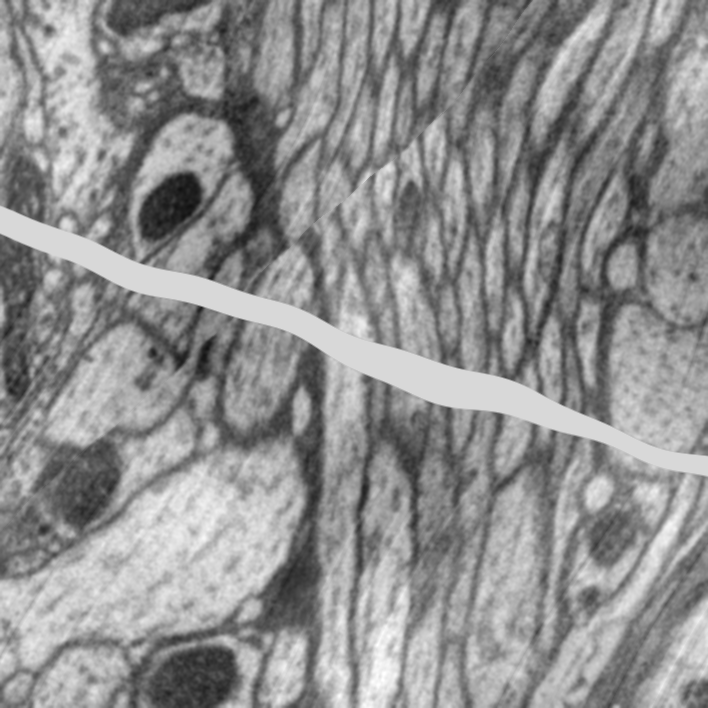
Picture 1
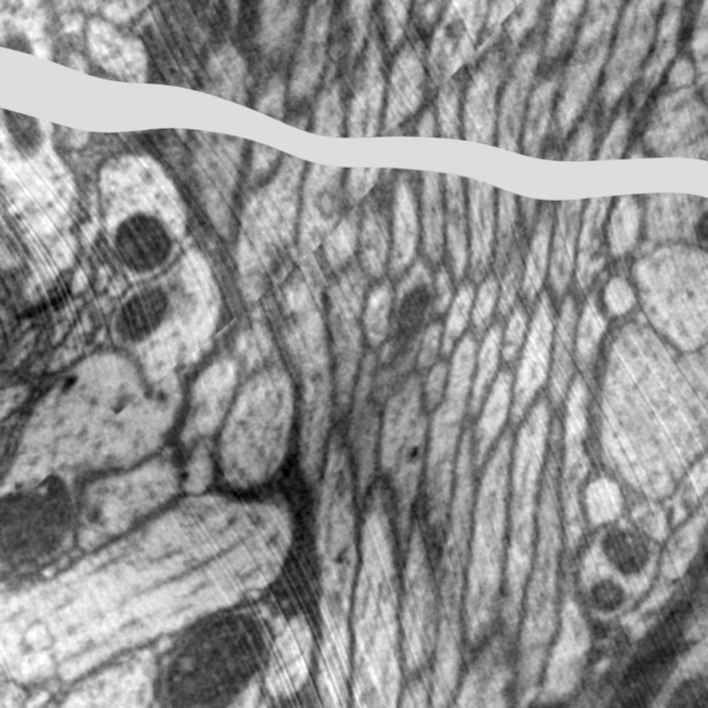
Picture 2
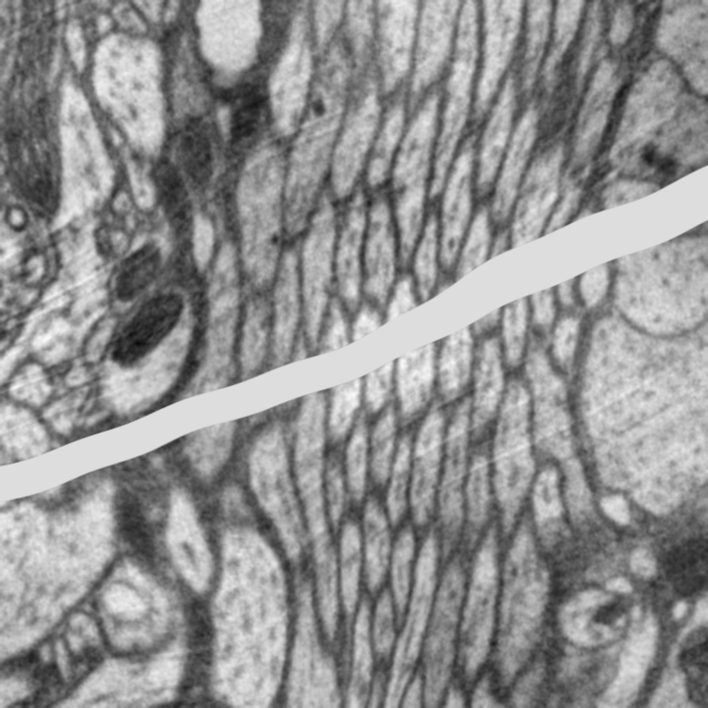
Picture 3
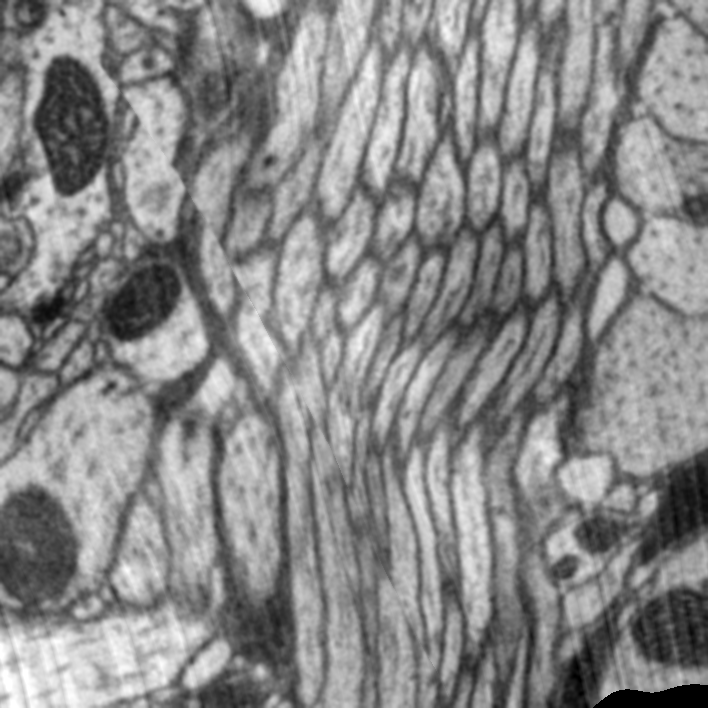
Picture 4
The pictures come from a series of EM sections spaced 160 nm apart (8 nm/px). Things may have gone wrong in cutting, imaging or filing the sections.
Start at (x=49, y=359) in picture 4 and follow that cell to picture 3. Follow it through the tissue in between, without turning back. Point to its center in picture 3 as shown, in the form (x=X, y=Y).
(x=98, y=343)

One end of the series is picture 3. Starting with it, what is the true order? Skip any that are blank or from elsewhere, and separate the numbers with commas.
3, 4, 2, 1

